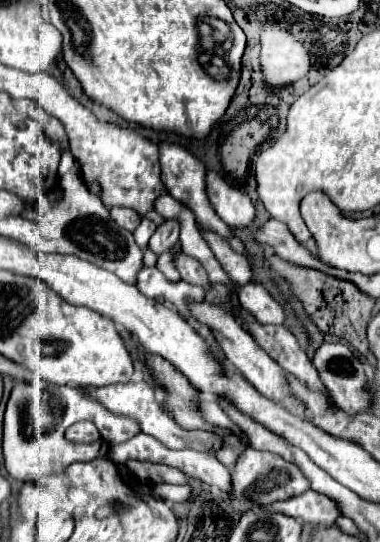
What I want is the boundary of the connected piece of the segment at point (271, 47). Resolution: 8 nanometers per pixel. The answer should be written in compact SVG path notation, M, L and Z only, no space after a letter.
M275 19L261 23L261 73L269 91L283 89L311 71L311 57L303 41Z

